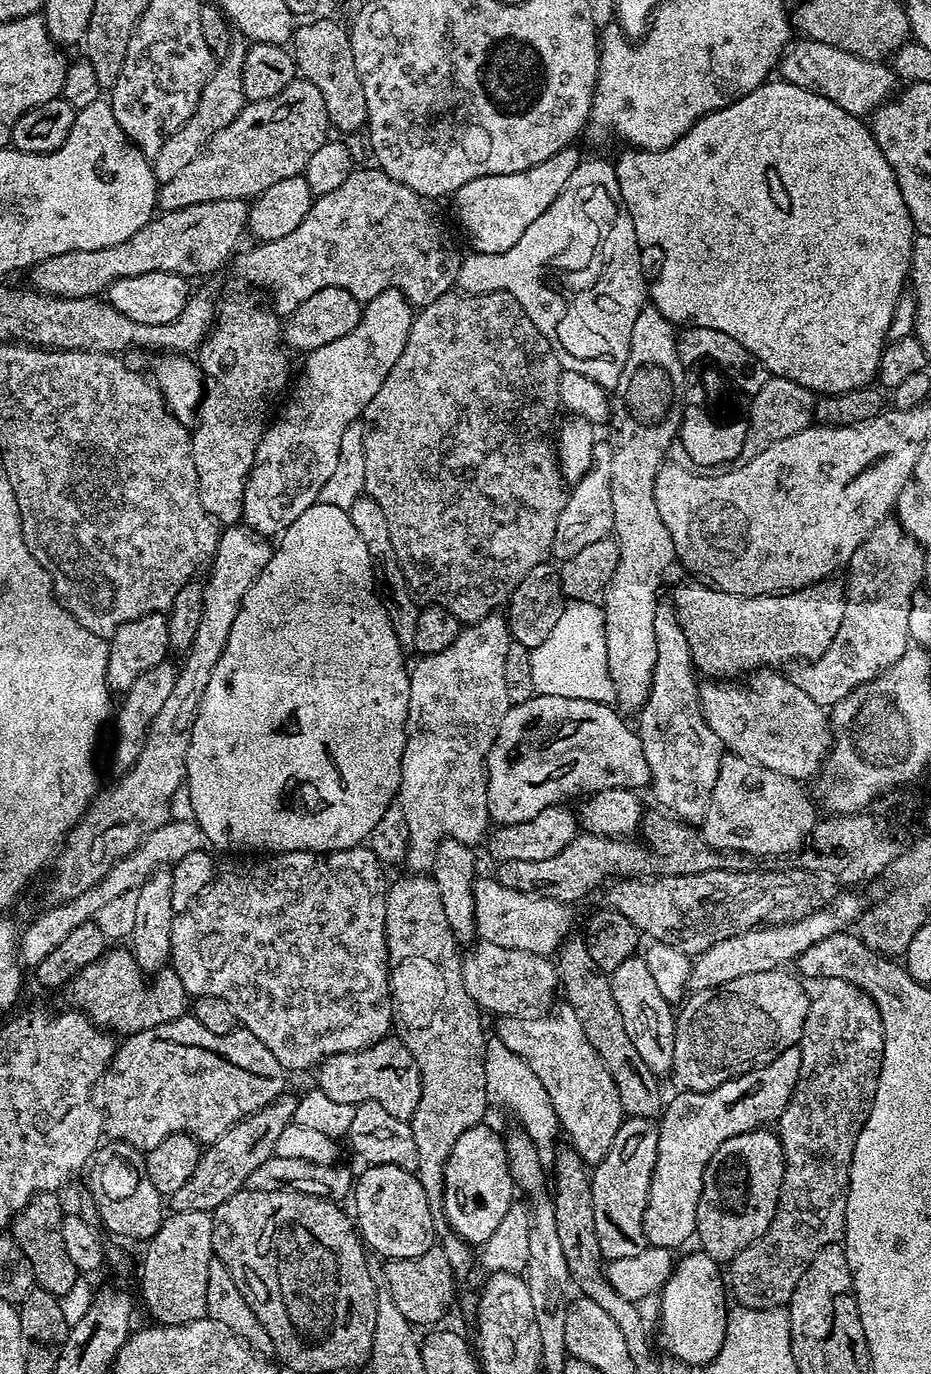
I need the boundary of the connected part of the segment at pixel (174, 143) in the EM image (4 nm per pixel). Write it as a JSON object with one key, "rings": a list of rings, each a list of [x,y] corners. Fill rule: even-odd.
{"rings":[[[233,35],[230,54],[222,57],[213,68],[206,86],[202,88],[202,98],[198,102],[194,114],[190,114],[188,121],[174,134],[170,134],[170,138],[166,138],[162,150],[158,150],[158,154],[152,160],[157,185],[172,181],[193,158],[198,158],[198,154],[204,149],[206,142],[210,142],[210,138],[214,138],[214,134],[218,134],[218,130],[230,126],[230,122],[234,122],[234,118],[238,118],[238,114],[246,103],[242,90],[242,62],[246,62],[249,47],[249,41],[245,40],[243,36]]]}

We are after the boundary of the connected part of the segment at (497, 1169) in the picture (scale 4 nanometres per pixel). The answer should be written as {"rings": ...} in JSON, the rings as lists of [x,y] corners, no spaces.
{"rings":[[[475,1124],[458,1137],[445,1168],[444,1218],[452,1231],[471,1246],[487,1244],[490,1234],[498,1230],[502,1218],[506,1218],[506,1210],[514,1203],[505,1137],[486,1125]]]}

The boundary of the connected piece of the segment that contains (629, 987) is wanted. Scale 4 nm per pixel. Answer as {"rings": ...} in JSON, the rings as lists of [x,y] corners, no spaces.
{"rings":[[[637,954],[622,962],[622,966],[610,975],[609,984],[614,1002],[618,1002],[618,1011],[622,1014],[622,1026],[626,1026],[626,1034],[630,1034],[630,1042],[634,1042],[638,1055],[644,1059],[646,1066],[650,1066],[652,1073],[661,1078],[667,1077],[674,1066],[676,1016],[673,1005],[662,998],[643,955]]]}

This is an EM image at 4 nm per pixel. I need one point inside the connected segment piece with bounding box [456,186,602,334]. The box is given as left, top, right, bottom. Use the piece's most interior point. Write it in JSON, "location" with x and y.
{"location":[545,255]}

